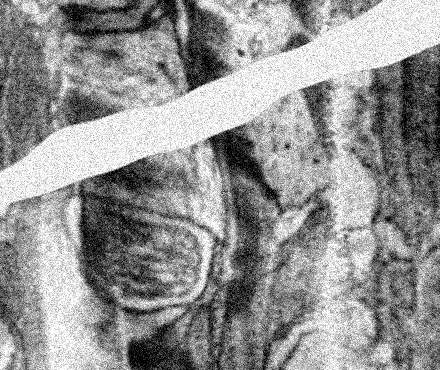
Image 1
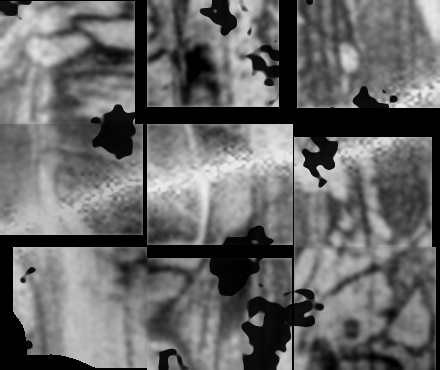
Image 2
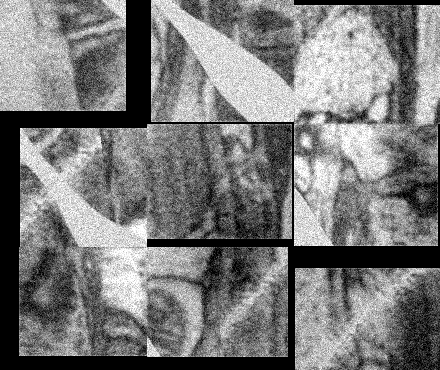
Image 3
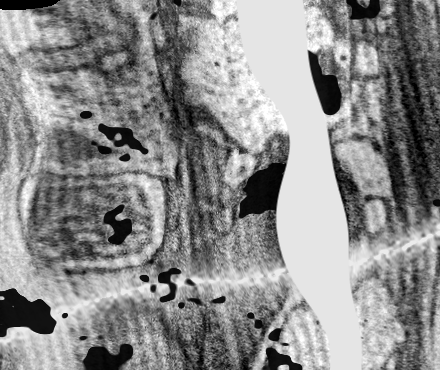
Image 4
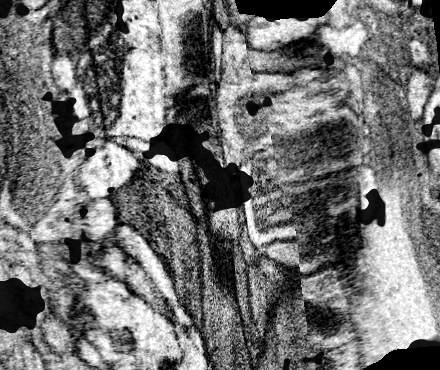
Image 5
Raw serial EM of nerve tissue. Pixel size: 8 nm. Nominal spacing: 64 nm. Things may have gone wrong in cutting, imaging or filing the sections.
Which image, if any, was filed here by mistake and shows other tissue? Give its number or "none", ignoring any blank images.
none

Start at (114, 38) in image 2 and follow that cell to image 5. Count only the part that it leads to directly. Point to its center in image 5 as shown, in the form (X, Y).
(278, 30)

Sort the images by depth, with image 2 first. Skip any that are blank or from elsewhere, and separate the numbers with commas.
2, 5, 1, 4, 3

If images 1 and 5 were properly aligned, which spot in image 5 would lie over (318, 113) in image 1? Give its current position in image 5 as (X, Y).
(113, 77)

